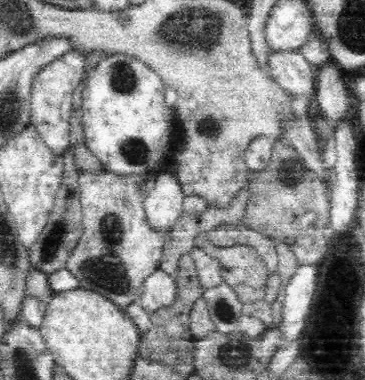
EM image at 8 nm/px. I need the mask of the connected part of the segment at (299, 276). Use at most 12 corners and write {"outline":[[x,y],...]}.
{"outline":[[316,265],[299,267],[284,290],[281,347],[302,335],[316,287]]}

